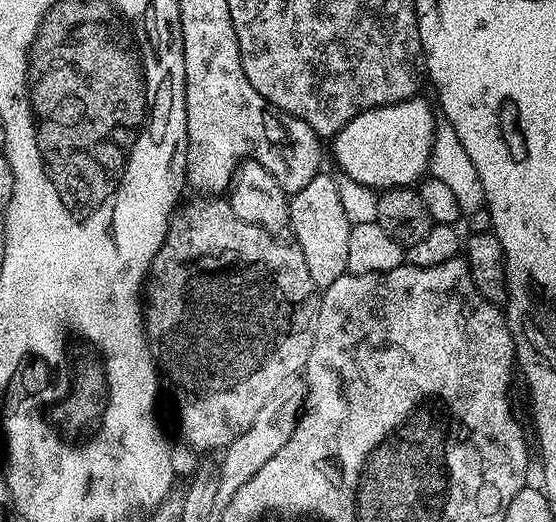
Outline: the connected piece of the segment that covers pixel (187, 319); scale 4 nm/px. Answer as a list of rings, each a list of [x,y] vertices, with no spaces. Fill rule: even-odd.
[[[195,195],[192,198],[192,201],[184,200],[171,214],[163,245],[147,272],[145,324],[151,357],[157,362],[166,384],[167,381],[171,384],[171,393],[179,408],[179,429],[193,448],[208,451],[231,445],[233,439],[237,439],[237,435],[241,435],[249,428],[249,423],[253,423],[253,418],[260,413],[263,404],[269,400],[269,395],[273,395],[273,391],[277,391],[277,387],[281,387],[285,379],[296,376],[306,366],[315,338],[315,317],[319,313],[320,294],[313,283],[313,275],[309,273],[309,263],[305,263],[305,255],[298,245],[290,240],[282,241],[282,236],[265,231],[253,223],[245,223],[245,219],[237,219],[237,215],[233,215],[231,210],[230,200],[222,196]]]

